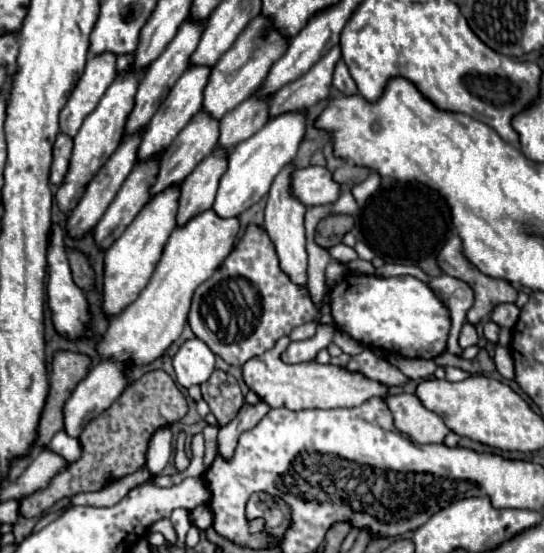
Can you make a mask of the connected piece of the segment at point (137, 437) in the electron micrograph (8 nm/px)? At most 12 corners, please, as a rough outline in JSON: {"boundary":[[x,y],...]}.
{"boundary":[[163,371],[145,373],[79,435],[83,455],[21,497],[41,517],[145,465],[159,427],[187,403]]}

